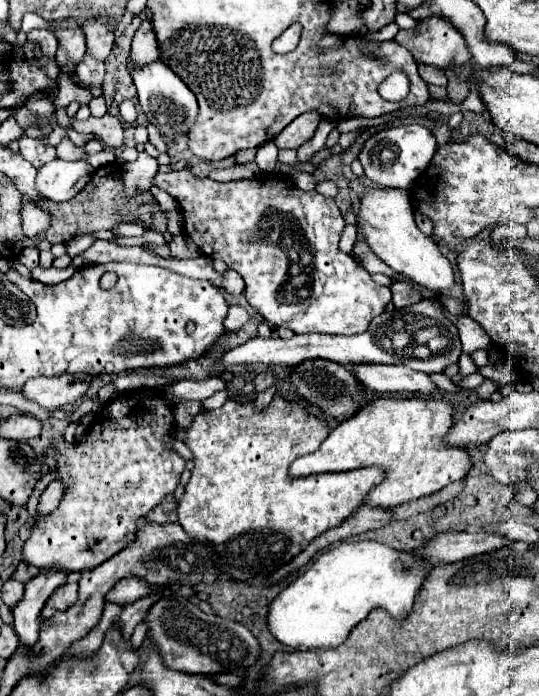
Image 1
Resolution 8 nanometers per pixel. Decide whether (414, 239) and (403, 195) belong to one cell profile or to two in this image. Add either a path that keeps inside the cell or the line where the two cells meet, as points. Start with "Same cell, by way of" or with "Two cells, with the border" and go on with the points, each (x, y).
Same cell, by way of (409, 240)

